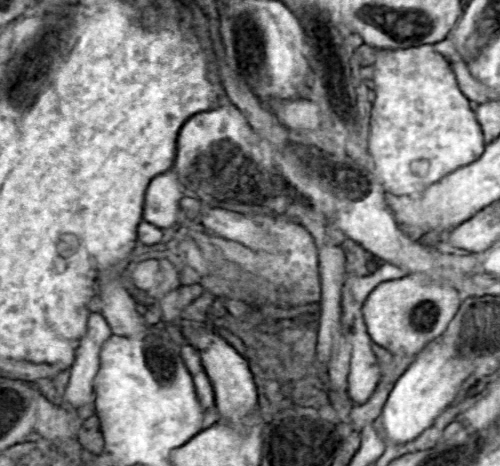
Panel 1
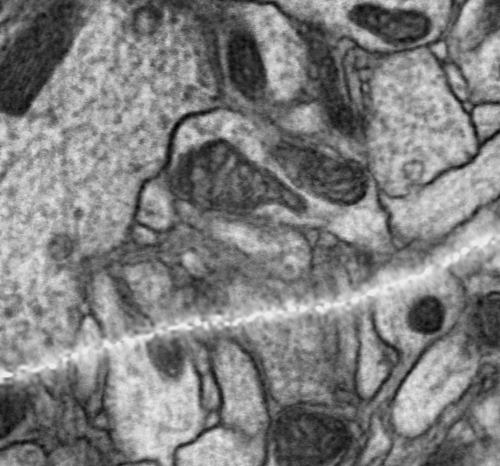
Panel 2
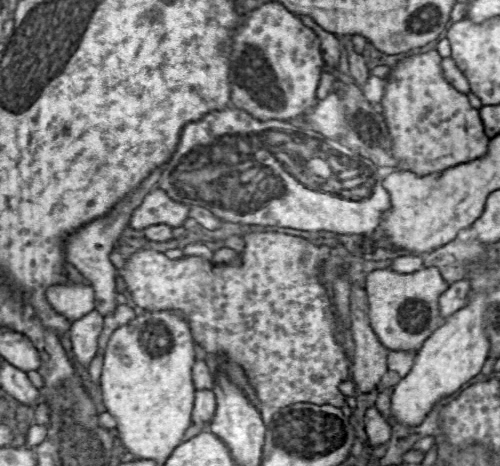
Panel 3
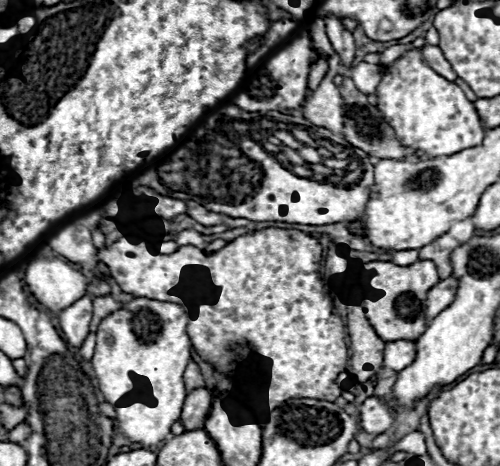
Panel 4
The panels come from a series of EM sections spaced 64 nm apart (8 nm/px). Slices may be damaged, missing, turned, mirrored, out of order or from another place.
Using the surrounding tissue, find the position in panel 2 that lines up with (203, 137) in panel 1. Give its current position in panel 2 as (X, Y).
(196, 139)

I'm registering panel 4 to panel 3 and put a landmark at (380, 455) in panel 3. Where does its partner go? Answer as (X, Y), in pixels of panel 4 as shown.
(376, 450)

